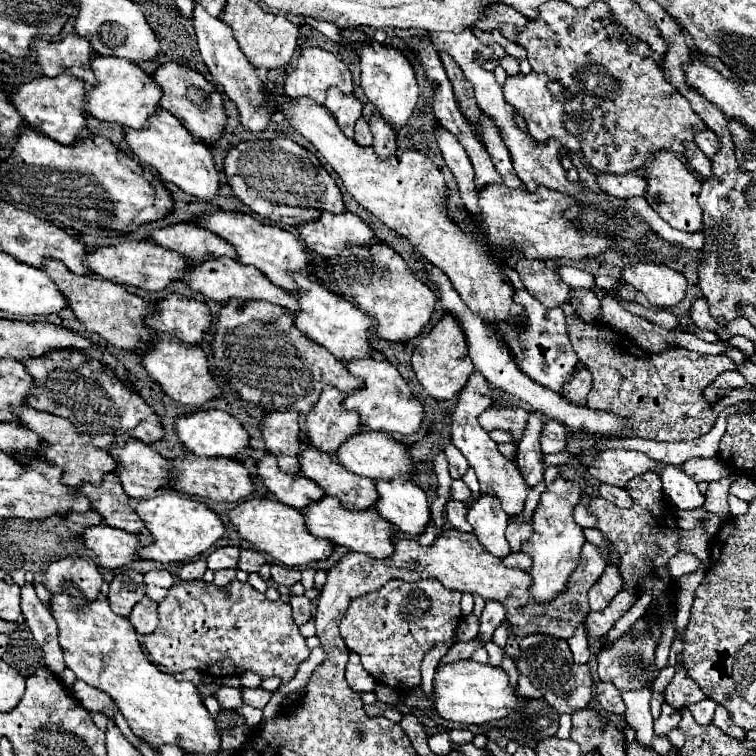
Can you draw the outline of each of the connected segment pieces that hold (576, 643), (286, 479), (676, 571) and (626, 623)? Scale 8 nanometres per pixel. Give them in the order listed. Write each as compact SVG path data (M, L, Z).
M579 626L575 630L575 634L567 640L571 652L573 652L573 660L577 664L587 664L589 660L589 644L587 644L587 632L585 632L585 626Z
M267 454L259 464L257 464L259 478L267 486L267 490L283 504L303 510L311 502L317 502L325 496L325 492L313 484L313 480L307 480L303 476L293 476L293 474L283 474L277 458L273 454Z
M679 552L677 556L673 556L673 560L669 560L669 574L673 578L679 578L683 574L691 574L697 568L699 568L699 560L693 554Z
M647 590L643 593L639 600L627 611L616 623L613 628L605 636L605 641L615 642L617 638L620 638L625 632L635 624L635 622L643 616L646 608L652 601L652 593Z

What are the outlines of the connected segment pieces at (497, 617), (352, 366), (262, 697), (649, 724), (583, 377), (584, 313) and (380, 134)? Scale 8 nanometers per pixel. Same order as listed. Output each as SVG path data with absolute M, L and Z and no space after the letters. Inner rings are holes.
M489 600L485 604L485 610L479 618L479 634L477 638L481 640L481 644L487 644L493 640L493 632L495 628L505 620L505 608L501 602L495 602L495 600Z
M365 358L365 360L351 360L347 364L349 372L353 376L359 376L365 386L353 394L347 396L345 408L359 412L361 424L367 426L369 430L375 432L387 432L387 434L415 434L421 428L421 422L425 418L421 402L413 396L409 384L401 378L397 368L389 364L387 360L377 360L377 358Z
M241 688L241 698L245 700L245 704L253 706L253 708L265 708L265 704L269 702L269 698L273 696L273 692L267 692L265 688Z
M643 688L637 692L623 692L623 700L627 706L625 720L631 728L637 732L637 740L643 746L651 746L653 738L653 718L649 712L649 702L651 702L651 688Z
M575 370L569 384L565 384L565 398L577 406L587 406L587 396L593 388L593 378L587 370Z
M593 290L589 292L569 292L569 300L577 300L577 312L581 312L581 320L585 322L595 322L601 318L599 310L599 298L595 296Z
M373 114L369 120L371 132L373 132L373 148L379 154L379 158L387 158L395 152L395 132L389 128L389 124L383 124L383 120Z

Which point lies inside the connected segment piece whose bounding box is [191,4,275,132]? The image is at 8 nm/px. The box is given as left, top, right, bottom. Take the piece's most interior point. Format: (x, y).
(227, 64)

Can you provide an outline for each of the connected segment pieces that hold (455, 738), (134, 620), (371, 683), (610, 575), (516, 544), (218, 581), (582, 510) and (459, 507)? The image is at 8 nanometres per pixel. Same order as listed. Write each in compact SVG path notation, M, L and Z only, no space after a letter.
M467 728L453 729L449 732L449 735L450 735L451 740L457 745L471 742L475 736Z
M143 598L133 606L129 622L137 630L137 634L149 634L157 628L157 604Z
M349 652L349 662L347 662L347 682L351 686L351 690L355 692L373 692L377 682L363 670L359 656Z
M607 566L599 582L589 590L591 610L605 610L609 602L623 590L623 580L617 566Z
M511 518L509 526L507 526L507 540L511 544L511 552L519 552L521 550L521 544L525 540L529 540L529 536L533 534L533 526L531 526L531 520L527 522L517 522L515 518Z
M227 568L227 570L219 570L217 574L215 574L215 580L213 580L213 584L215 586L225 586L225 584L229 584L229 582L233 582L235 580L235 568Z
M575 506L573 510L573 516L575 516L575 522L581 526L581 528L595 528L595 518L589 514L589 510L585 506Z
M471 498L467 502L455 502L455 504L447 504L445 506L445 512L447 512L447 520L457 528L457 530L463 530L463 532L471 532L467 520L465 520L465 514L471 506Z

